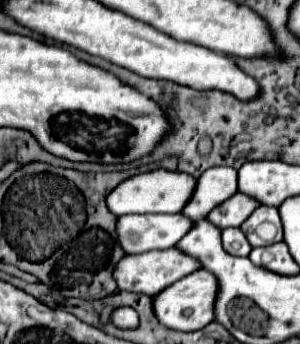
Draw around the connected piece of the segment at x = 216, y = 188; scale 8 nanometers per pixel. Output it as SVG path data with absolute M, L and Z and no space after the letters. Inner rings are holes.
M211 167L199 177L199 187L191 197L191 203L183 209L193 221L207 217L217 205L237 193L237 169L233 167Z

